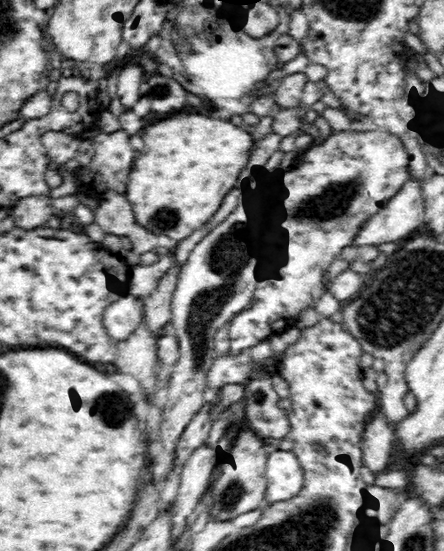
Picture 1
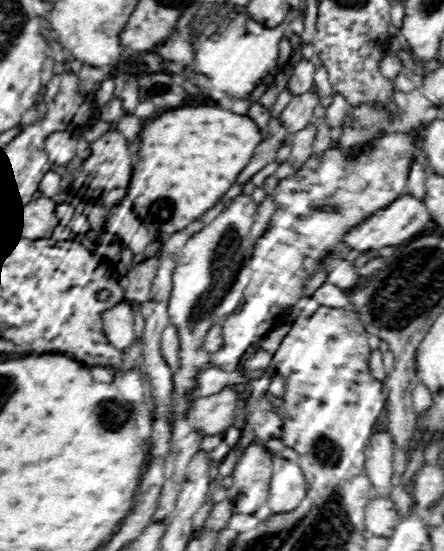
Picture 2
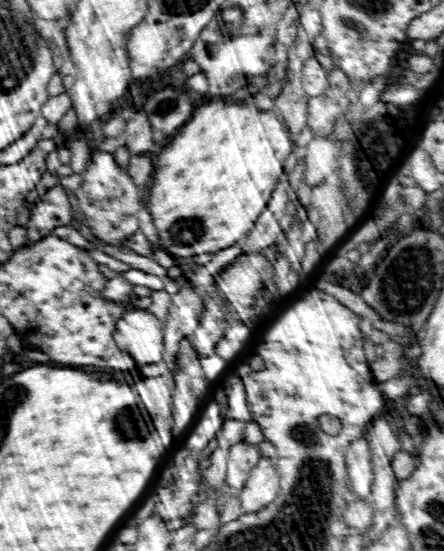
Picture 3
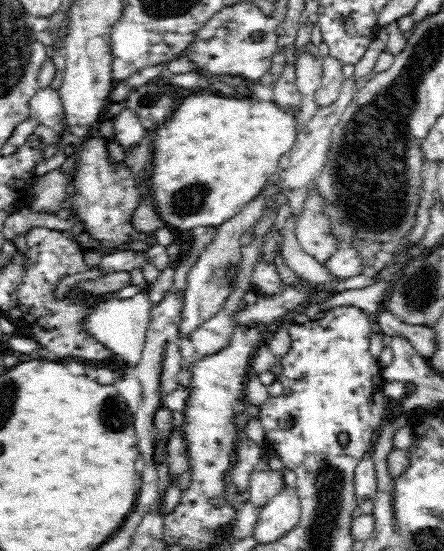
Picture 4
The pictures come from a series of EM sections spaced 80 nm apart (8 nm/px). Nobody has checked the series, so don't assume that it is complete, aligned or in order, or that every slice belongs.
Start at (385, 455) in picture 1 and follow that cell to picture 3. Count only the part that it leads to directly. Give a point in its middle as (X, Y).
(359, 465)

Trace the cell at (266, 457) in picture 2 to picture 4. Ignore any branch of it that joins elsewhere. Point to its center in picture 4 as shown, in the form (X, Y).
(265, 485)

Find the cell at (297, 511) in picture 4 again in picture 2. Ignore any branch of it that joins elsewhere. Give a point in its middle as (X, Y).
(289, 486)

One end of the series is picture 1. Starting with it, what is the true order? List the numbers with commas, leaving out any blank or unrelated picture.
1, 2, 3, 4

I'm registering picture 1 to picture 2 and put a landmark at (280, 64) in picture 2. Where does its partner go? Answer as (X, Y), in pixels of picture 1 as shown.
(272, 73)

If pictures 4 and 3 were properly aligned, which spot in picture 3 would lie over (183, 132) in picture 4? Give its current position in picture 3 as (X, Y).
(190, 150)

